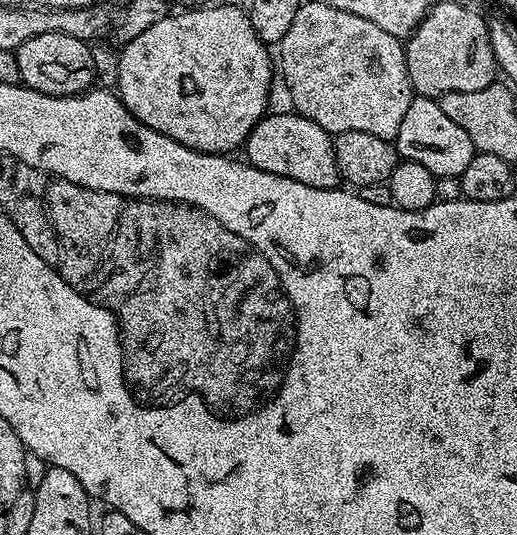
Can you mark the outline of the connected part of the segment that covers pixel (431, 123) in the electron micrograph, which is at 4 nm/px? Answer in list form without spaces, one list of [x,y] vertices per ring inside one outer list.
[[[414,96],[411,107],[407,107],[403,115],[403,124],[399,126],[395,144],[398,158],[427,167],[427,171],[431,171],[436,178],[460,178],[461,172],[465,170],[467,163],[471,163],[475,152],[467,131],[463,131],[463,127],[458,127],[443,112],[440,100],[432,97]]]

